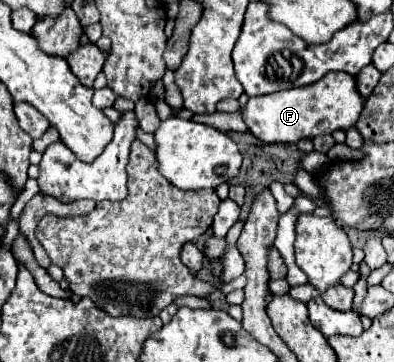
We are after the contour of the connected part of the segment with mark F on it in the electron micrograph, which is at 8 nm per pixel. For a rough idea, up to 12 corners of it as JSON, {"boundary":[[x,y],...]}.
{"boundary":[[349,73],[249,97],[263,143],[351,129],[365,97]]}

